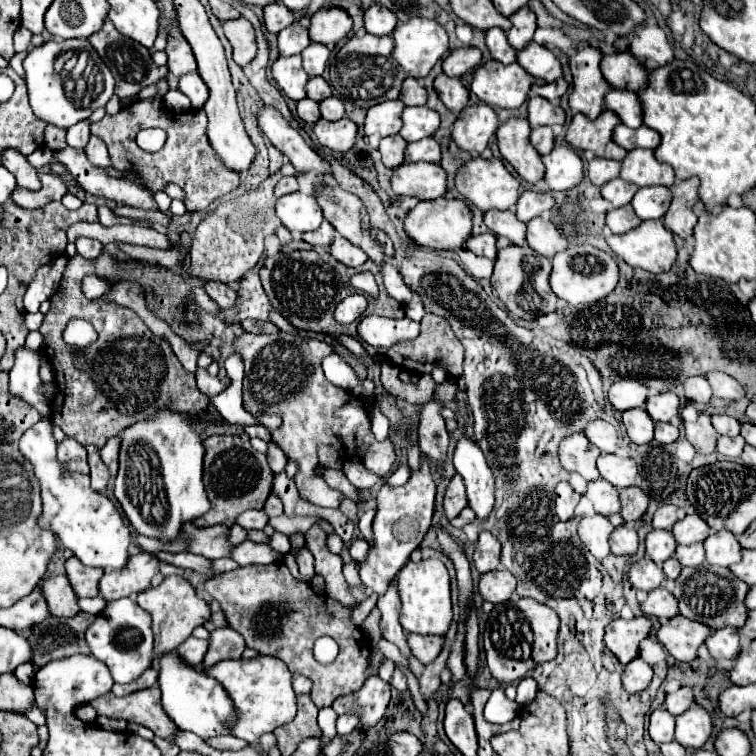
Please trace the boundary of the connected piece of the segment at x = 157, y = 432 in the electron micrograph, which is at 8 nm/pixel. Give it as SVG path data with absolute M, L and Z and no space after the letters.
M164 407L152 419L134 423L120 433L120 469L114 483L114 497L140 535L174 541L184 523L210 509L202 485L204 445L200 433L194 429L194 419L196 415Z

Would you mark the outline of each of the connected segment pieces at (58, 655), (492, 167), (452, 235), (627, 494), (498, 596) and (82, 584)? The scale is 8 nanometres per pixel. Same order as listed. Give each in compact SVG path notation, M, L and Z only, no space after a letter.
M78 613L70 619L48 617L46 621L30 627L26 639L32 647L32 665L40 669L56 659L64 659L76 653L90 653L84 641L84 631L92 621L92 615Z
M474 157L470 161L466 161L458 173L456 173L456 189L464 195L464 199L472 205L476 205L480 211L488 211L488 209L512 209L522 193L520 183L512 177L512 173L504 167L504 163L496 157L492 159L482 159L482 157Z
M434 199L434 201L420 201L412 207L404 219L406 235L420 247L434 249L434 251L454 251L464 245L472 231L472 211L462 199Z
M626 487L626 489L620 489L620 503L622 503L622 519L626 523L632 523L632 521L638 521L646 507L648 507L648 495L640 489L640 487Z
M496 569L490 573L484 573L478 583L478 591L484 601L490 603L504 603L510 599L510 595L516 589L516 577L506 569Z
M70 557L66 561L66 575L70 579L70 585L74 589L74 593L82 599L82 597L96 597L98 595L98 581L102 577L102 569L92 569L92 567L84 567L82 561L78 561L76 557Z

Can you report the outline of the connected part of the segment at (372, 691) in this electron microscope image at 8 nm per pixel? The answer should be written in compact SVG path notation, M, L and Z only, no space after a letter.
M368 677L358 691L338 697L332 703L332 709L338 715L354 713L360 719L358 729L366 733L384 717L388 703L390 703L390 683L384 683L380 677Z

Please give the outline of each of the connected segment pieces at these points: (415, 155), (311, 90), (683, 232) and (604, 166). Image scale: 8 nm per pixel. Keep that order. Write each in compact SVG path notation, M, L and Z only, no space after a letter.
M432 137L408 143L408 147L406 147L406 161L408 163L418 163L418 161L438 163L440 161L440 145Z
M310 77L308 79L308 83L306 83L306 97L310 97L316 103L320 103L320 101L324 101L330 95L332 95L332 89L322 77Z
M690 177L686 181L678 181L670 187L670 207L664 215L664 225L678 237L686 239L692 235L696 225L696 215L692 211L694 203L698 201L698 177Z
M596 157L588 163L588 177L598 187L612 181L612 179L616 179L618 171L620 171L620 163L612 161L612 159L598 159Z

